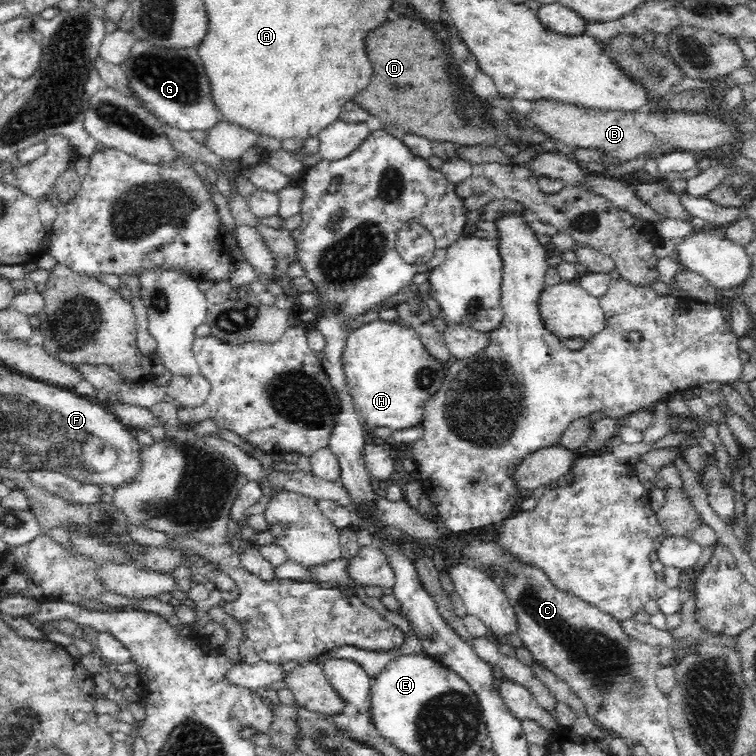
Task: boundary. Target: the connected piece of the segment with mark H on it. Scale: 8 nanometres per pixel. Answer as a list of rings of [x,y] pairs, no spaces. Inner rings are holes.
[[[374,320],[348,332],[341,359],[348,392],[362,422],[390,430],[422,424],[422,402],[440,388],[449,366],[430,354],[416,331],[398,320]]]

